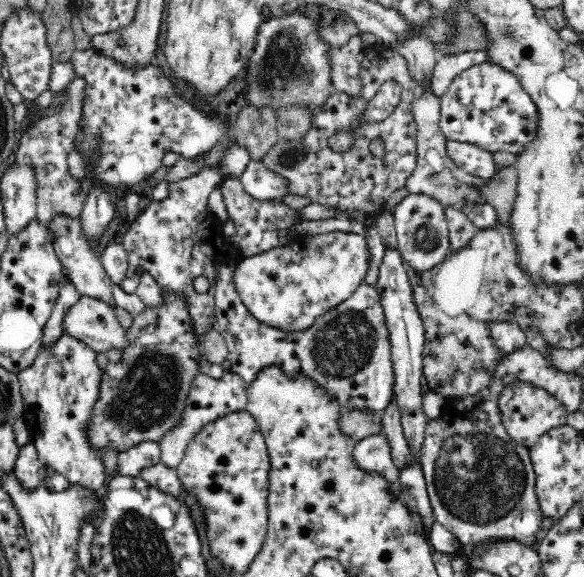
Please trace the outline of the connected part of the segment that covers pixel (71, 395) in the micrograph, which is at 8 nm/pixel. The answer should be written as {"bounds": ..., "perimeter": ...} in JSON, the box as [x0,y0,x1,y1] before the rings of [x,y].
{"bounds":[17,330,106,488],"perimeter":[[[66,330],[56,343],[46,344],[32,365],[17,374],[26,405],[24,422],[30,429],[29,439],[36,448],[40,463],[88,488],[100,488],[106,477],[102,448],[91,441],[92,411],[100,399],[103,371],[97,364],[97,353]]]}

